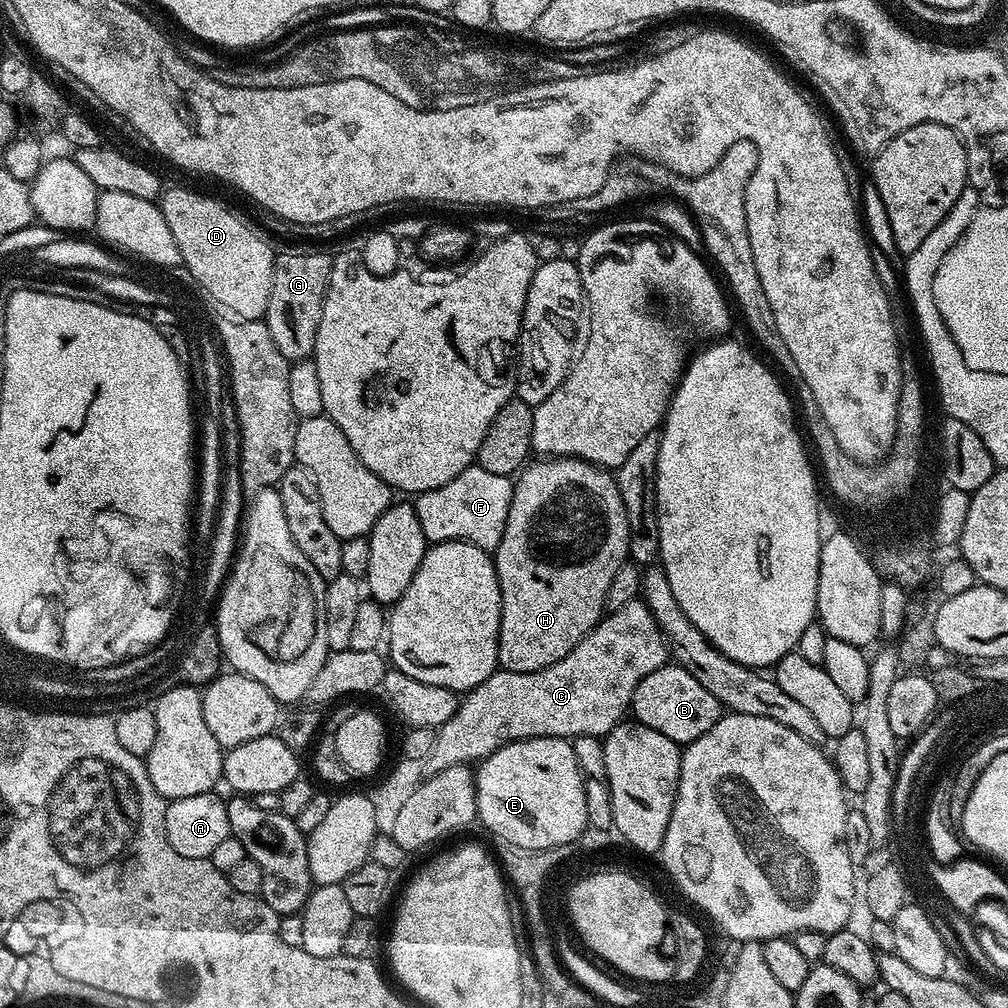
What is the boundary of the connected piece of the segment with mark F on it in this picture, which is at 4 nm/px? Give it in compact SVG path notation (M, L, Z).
M473 466L462 470L458 478L450 478L446 486L426 490L415 497L414 507L418 522L422 522L422 534L429 545L447 540L461 540L478 546L486 553L495 553L498 542L506 530L506 518L510 514L513 481L502 474L490 474Z

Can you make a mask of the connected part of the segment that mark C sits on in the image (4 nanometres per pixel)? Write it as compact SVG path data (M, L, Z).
M643 599L626 602L622 610L609 611L554 666L533 672L497 670L486 682L463 693L454 718L436 729L434 746L422 762L423 771L431 774L450 770L450 766L471 765L503 744L532 736L563 740L574 736L603 738L629 715L638 682L669 660L668 642Z

